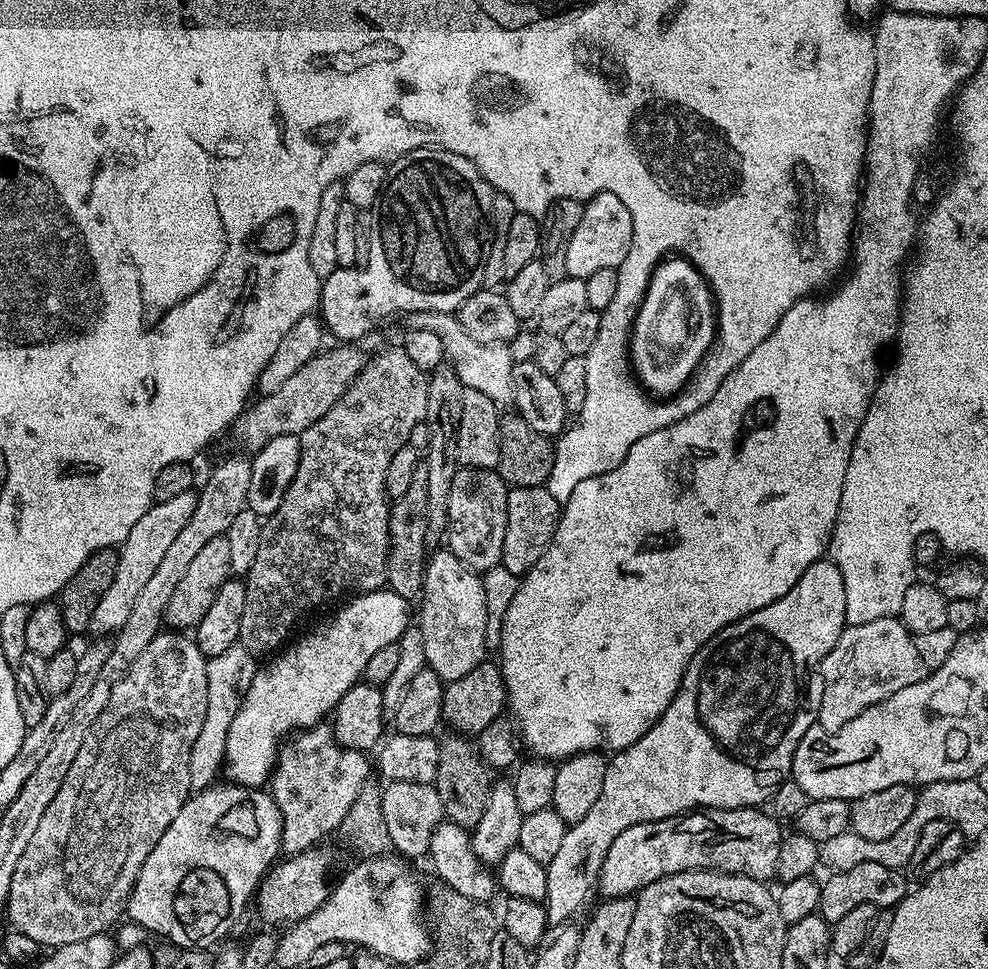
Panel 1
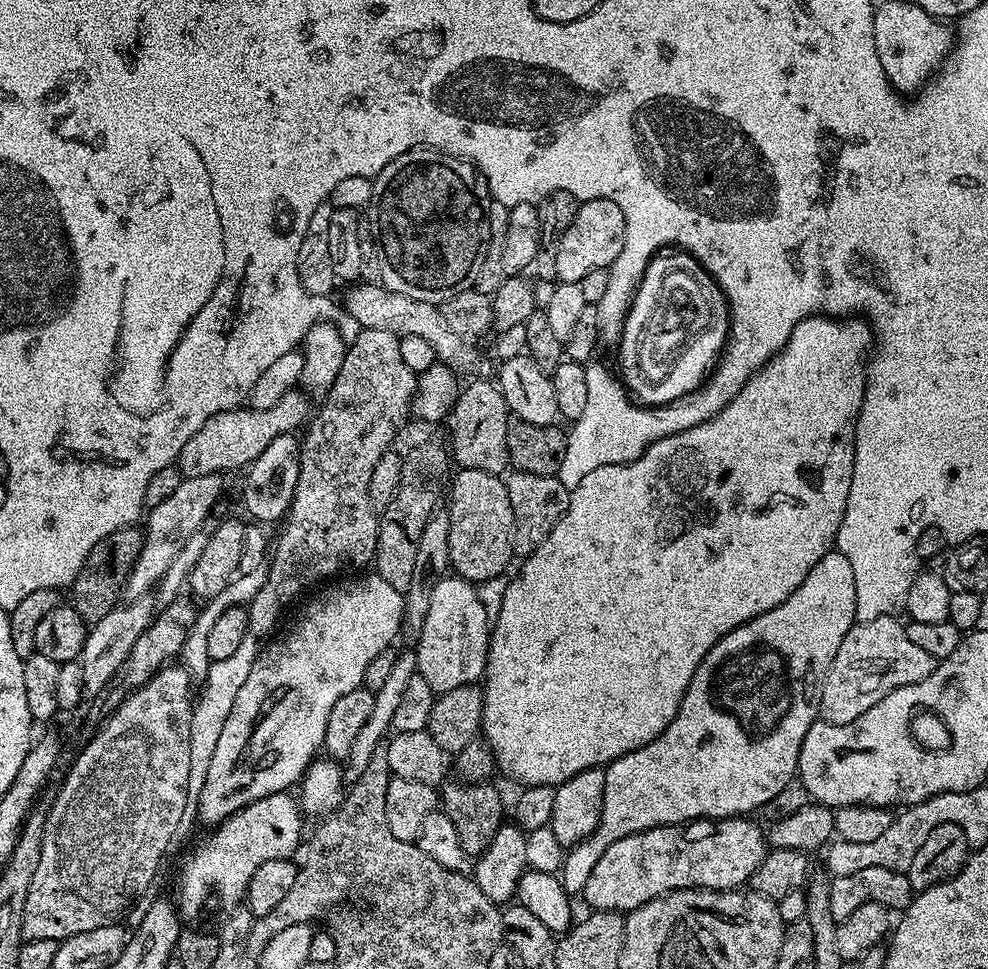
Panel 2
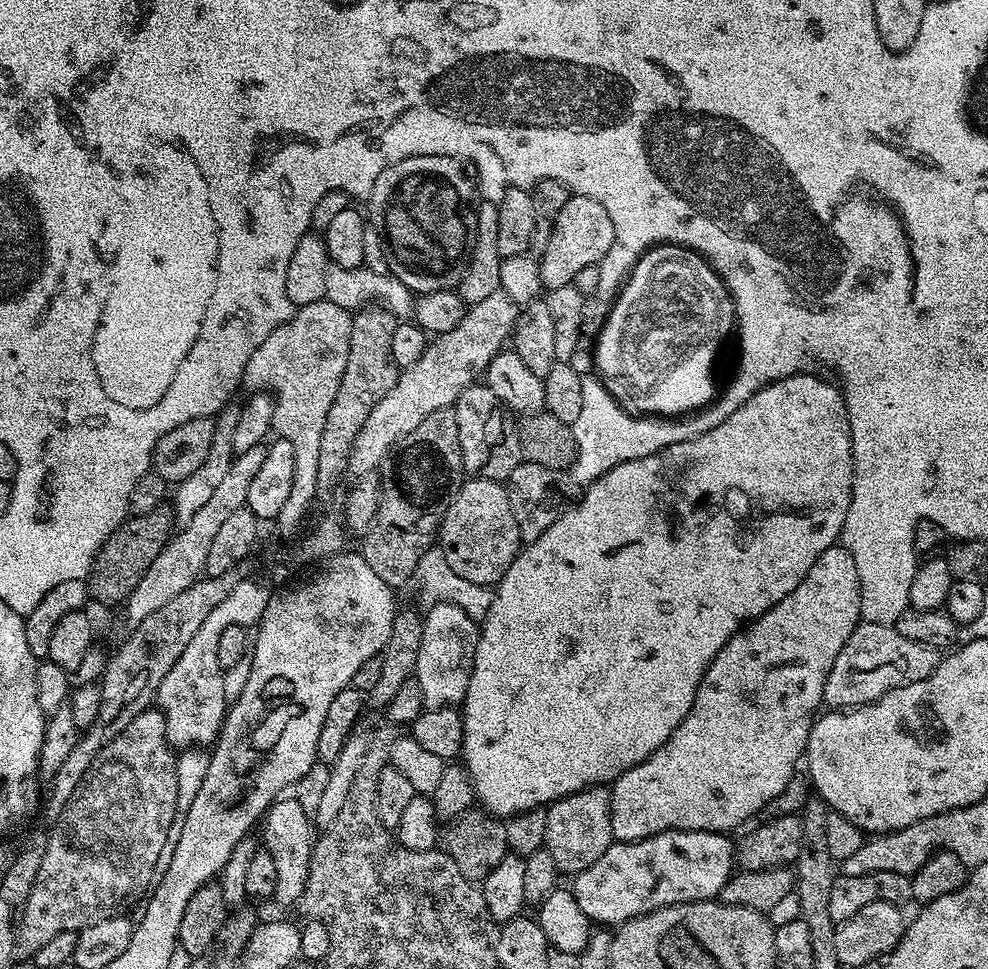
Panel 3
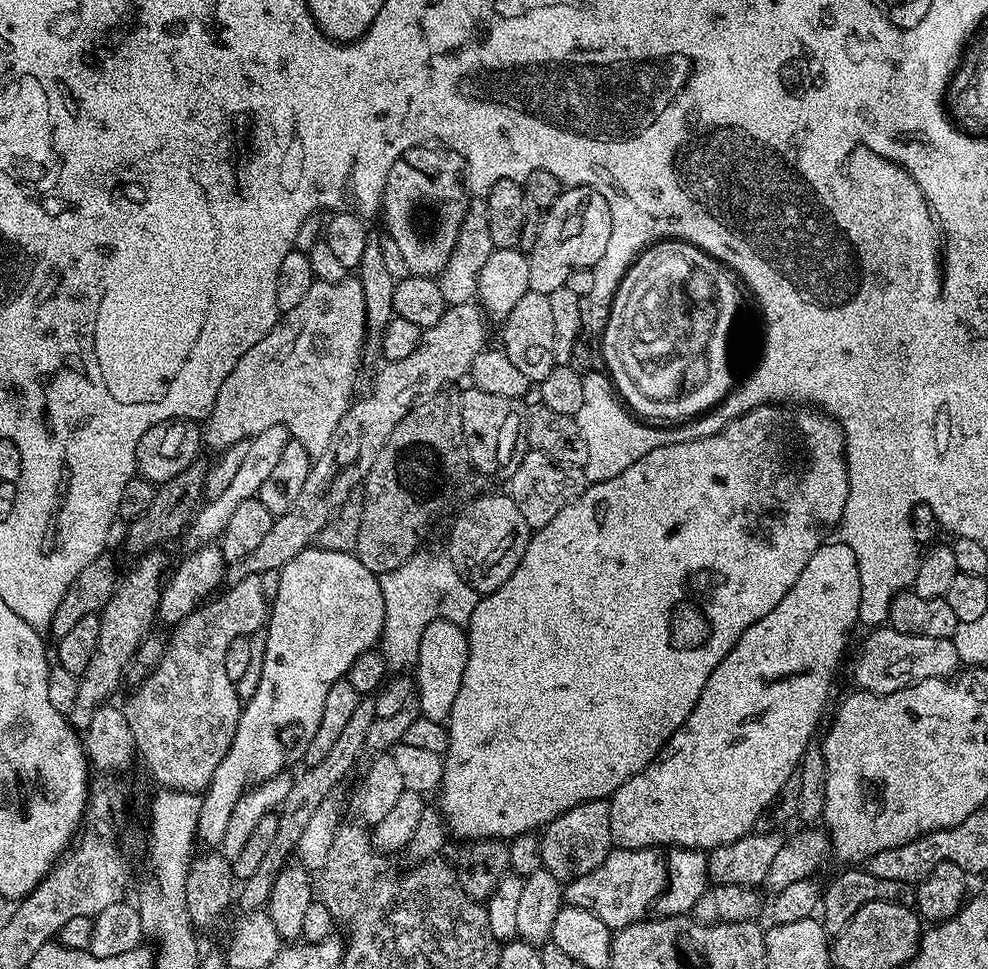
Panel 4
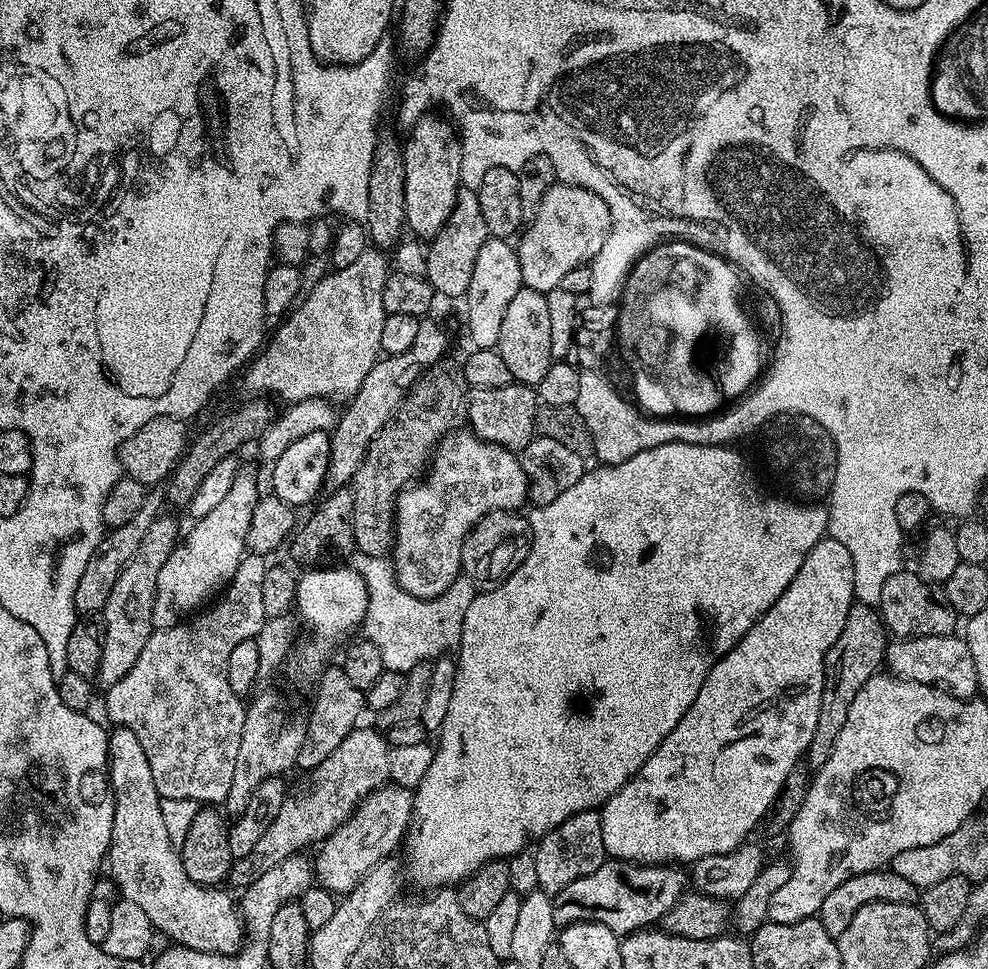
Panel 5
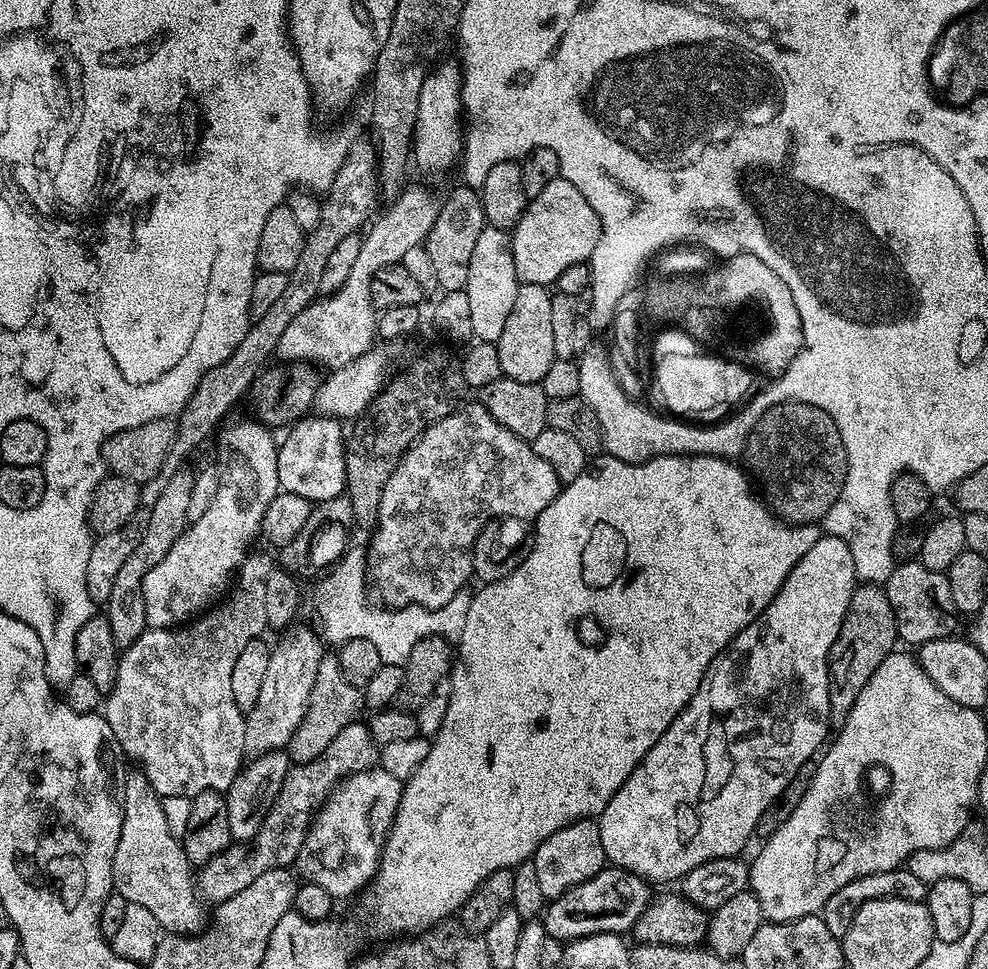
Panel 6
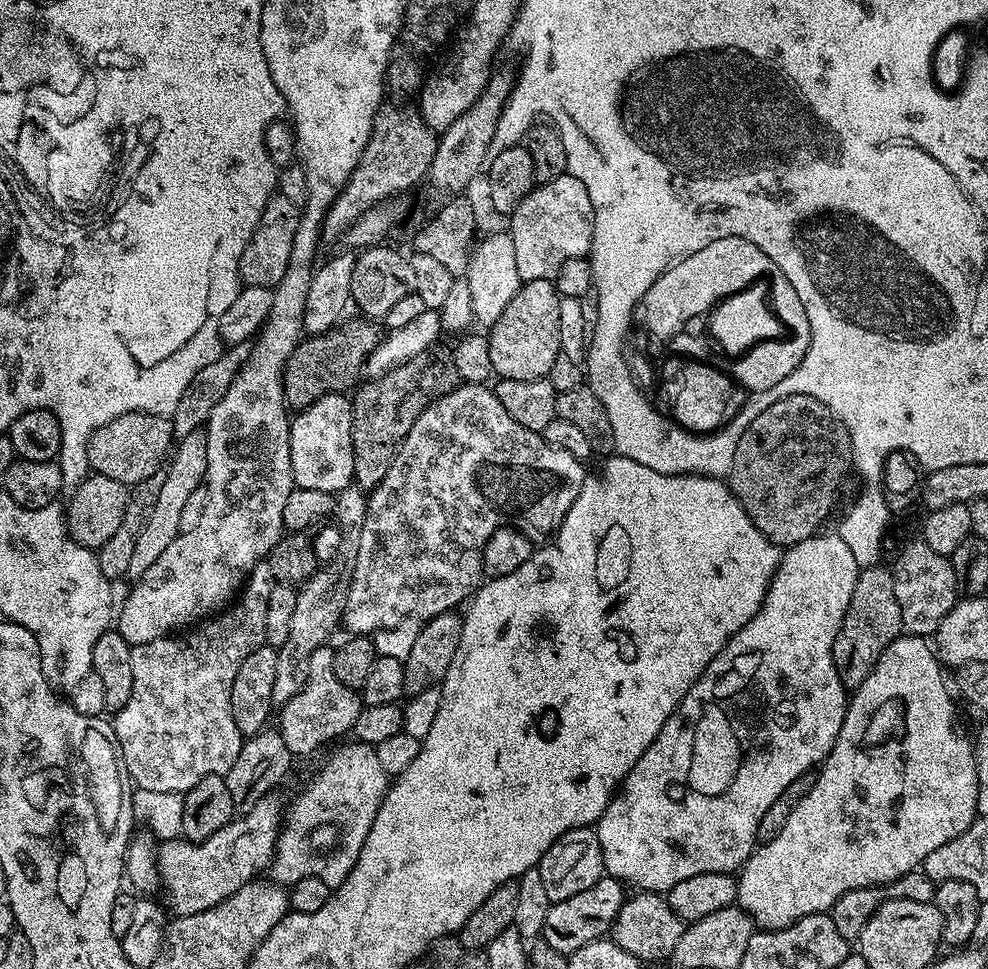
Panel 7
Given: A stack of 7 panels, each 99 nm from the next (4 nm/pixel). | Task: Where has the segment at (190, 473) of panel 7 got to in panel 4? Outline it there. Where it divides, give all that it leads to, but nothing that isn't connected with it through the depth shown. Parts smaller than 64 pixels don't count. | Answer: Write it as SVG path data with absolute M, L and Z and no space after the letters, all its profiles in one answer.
M153 550L144 553L135 561L136 564L116 585L116 593L106 602L103 612L99 613L100 633L98 647L90 658L90 666L82 670L78 677L78 698L74 698L74 706L70 713L70 722L78 730L85 730L91 716L99 707L109 703L124 676L124 671L135 661L136 651L141 642L153 631L160 610L160 593L166 578L168 556L164 550Z

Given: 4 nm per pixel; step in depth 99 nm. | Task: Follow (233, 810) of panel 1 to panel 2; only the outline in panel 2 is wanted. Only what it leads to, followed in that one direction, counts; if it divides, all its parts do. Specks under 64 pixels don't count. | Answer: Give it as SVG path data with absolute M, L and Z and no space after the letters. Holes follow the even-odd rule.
M288 792L270 794L242 810L238 810L215 829L216 836L196 848L196 853L184 864L180 872L180 896L178 912L181 917L196 920L199 916L225 913L241 903L247 893L250 878L258 866L267 860L286 860L295 857L302 844L299 803L291 800ZM236 840L244 840L244 852L224 852L220 848L232 848Z

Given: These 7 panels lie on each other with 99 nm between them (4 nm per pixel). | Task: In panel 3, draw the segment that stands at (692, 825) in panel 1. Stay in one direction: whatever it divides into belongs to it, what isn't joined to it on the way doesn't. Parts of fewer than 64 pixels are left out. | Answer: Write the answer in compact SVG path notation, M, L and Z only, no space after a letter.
M659 832L650 838L642 838L641 840L613 842L606 852L602 854L602 856L598 858L592 866L587 866L586 870L582 870L580 873L571 877L571 894L578 902L578 906L582 906L582 914L586 914L589 920L600 926L619 926L621 924L625 924L627 920L633 920L639 916L645 916L654 910L665 908L666 906L717 899L720 895L720 891L722 891L726 886L726 882L731 880L734 875L734 844L733 841L730 842L728 839L729 837L723 832Z

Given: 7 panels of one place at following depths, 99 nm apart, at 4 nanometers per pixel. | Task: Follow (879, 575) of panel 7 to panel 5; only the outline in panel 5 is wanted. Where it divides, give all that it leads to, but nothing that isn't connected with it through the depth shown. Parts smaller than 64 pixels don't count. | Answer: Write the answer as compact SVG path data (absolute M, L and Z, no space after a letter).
M853 603L850 614L846 614L846 626L842 634L838 634L838 642L830 646L824 659L824 689L822 690L822 710L818 714L818 727L814 729L814 738L810 738L810 746L806 753L806 761L810 769L820 768L830 758L830 750L834 750L834 742L838 742L838 733L846 726L846 718L850 714L850 706L854 697L872 676L881 671L886 660L890 643L889 633L884 627L880 613L873 605Z

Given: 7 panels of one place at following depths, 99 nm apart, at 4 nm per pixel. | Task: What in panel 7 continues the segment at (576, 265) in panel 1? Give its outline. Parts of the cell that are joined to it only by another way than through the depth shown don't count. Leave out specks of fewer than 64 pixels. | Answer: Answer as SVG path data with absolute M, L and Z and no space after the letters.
M565 174L545 184L537 183L513 209L510 221L514 259L521 281L552 280L562 262L588 256L592 251L590 194L586 194L586 186L573 176Z

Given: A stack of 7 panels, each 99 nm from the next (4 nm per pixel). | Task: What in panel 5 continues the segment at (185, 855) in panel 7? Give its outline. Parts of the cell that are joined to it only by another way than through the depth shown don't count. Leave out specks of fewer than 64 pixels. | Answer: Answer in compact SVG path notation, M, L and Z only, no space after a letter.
M358 726L342 738L342 746L338 746L338 750L334 750L334 754L330 754L330 758L326 758L326 762L311 773L312 789L301 796L289 795L282 802L282 810L278 810L278 818L274 818L266 834L258 838L254 850L233 863L230 880L237 884L237 889L247 888L262 878L266 870L274 870L274 866L286 862L286 858L303 853L311 840L319 842L329 836L335 828L348 821L348 817L371 792L389 783L386 758L390 745L375 727L364 727Z

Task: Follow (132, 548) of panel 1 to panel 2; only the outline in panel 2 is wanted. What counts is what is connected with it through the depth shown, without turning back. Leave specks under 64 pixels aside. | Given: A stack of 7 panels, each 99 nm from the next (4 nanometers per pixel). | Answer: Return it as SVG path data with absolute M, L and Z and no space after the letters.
M202 474L202 478L185 477L181 479L178 489L174 490L170 497L160 502L158 506L149 509L139 556L124 583L122 594L127 601L131 602L147 595L164 576L170 562L177 556L178 550L194 533L205 527L204 515L208 512L208 504L214 503L216 495L220 492L220 480L221 477L217 474Z

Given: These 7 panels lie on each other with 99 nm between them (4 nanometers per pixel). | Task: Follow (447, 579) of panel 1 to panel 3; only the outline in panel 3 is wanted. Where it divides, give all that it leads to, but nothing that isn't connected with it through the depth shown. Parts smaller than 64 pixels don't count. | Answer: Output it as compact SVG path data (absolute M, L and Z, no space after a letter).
M433 604L423 613L422 646L414 679L422 686L425 708L450 708L463 705L466 686L474 670L474 654L480 641L480 624L456 604Z

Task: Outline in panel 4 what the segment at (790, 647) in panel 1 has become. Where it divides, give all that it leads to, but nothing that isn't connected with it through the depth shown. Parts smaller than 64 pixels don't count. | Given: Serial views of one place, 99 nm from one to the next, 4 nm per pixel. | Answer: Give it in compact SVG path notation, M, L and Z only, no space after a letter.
M826 542L806 562L806 567L802 574L798 574L798 582L790 586L786 598L766 614L754 626L750 626L738 638L738 642L718 662L714 674L706 678L706 686L702 686L702 694L690 710L690 718L682 722L682 726L674 733L670 739L664 743L662 750L648 765L645 766L634 778L622 782L618 786L616 793L608 800L610 810L610 830L613 841L622 848L663 848L671 846L673 848L698 848L701 850L711 850L734 842L738 838L749 835L753 831L755 823L763 812L771 809L776 797L785 785L790 774L794 774L800 767L800 760L803 758L807 746L813 743L816 727L820 724L820 715L824 712L824 707L828 704L828 691L832 688L832 679L836 676L836 667L840 664L840 655L844 652L844 647L848 644L848 635L852 632L852 627L857 627L860 619L860 599L862 598L862 582L858 574L858 558L854 558L854 550L842 542Z

